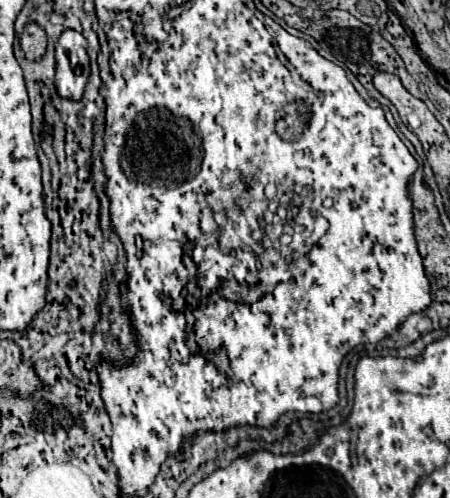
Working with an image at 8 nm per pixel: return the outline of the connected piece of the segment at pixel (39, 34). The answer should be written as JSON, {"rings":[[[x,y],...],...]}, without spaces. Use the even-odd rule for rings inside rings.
{"rings":[[[26,22],[22,36],[20,36],[20,46],[26,54],[28,60],[36,60],[46,52],[46,32],[42,26],[36,22]]]}

